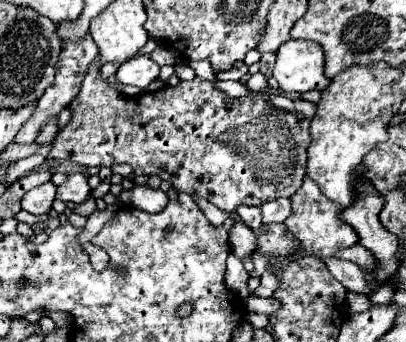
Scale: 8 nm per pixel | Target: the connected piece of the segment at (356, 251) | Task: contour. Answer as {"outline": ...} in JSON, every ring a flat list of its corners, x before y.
{"outline":[[353,244,349,248,339,248,337,250,337,258,343,258,343,260,351,260,355,264,359,264,367,274,371,274,371,270,375,268,377,260,373,260,373,254,369,250,365,250,363,246,359,244]]}

